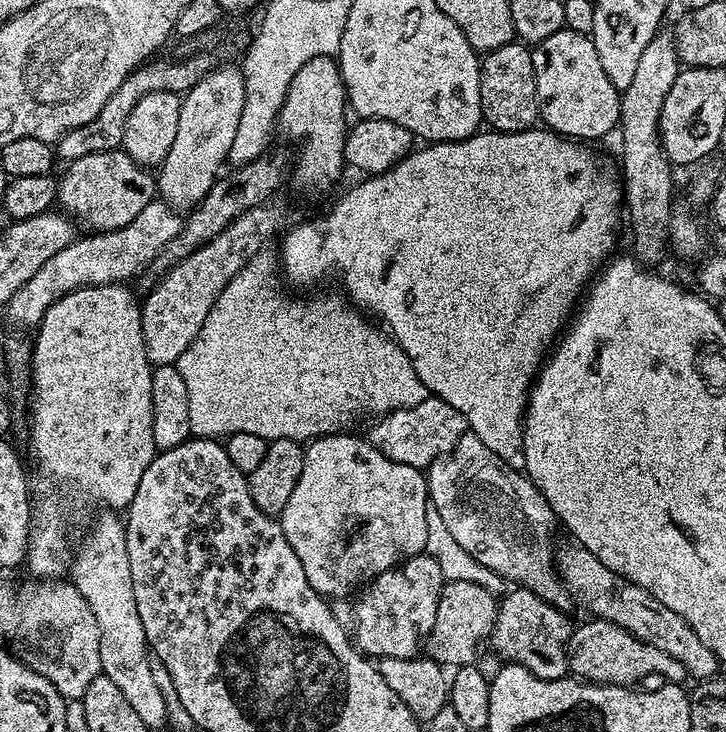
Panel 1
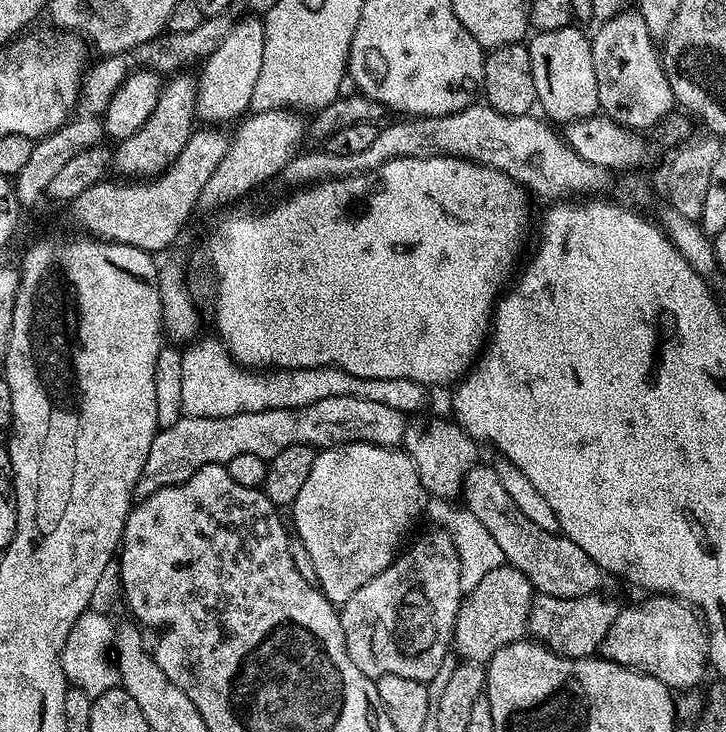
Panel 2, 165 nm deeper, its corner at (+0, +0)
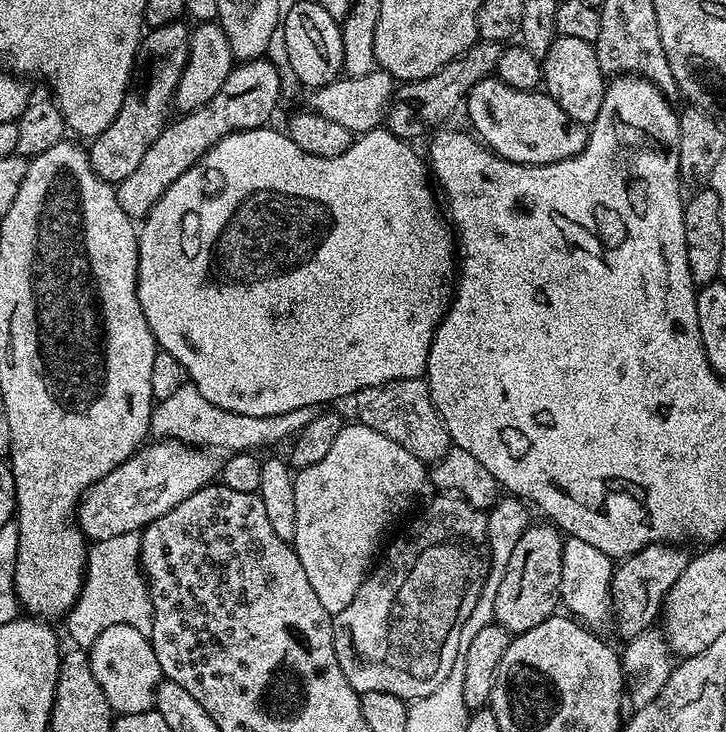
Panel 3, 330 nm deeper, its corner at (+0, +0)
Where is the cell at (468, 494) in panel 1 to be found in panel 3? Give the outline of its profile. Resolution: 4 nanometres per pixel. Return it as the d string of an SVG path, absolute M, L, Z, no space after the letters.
M423 379L395 380L363 388L361 392L356 393L354 403L356 403L355 419L359 423L370 426L370 430L386 434L390 442L398 442L402 450L410 450L414 458L435 462L448 453L450 441L444 419L438 414L430 398L428 385Z

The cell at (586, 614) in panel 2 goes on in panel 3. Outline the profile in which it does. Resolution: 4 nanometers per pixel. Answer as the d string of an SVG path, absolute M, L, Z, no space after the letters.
M675 543L666 544L647 544L641 552L635 552L633 556L623 557L615 565L612 573L612 606L611 615L616 615L616 628L624 635L624 638L631 638L649 631L653 627L652 619L661 615L664 607L664 599L670 590L670 586L674 586L674 582L678 582L678 578L682 575L682 570L686 570L690 556L684 553L683 547L677 546Z

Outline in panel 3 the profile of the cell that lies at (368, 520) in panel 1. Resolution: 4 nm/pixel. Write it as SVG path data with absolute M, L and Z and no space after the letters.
M352 422L340 431L338 438L334 438L334 446L330 446L322 462L299 469L295 478L294 511L298 517L298 530L291 543L298 554L298 562L302 562L302 570L306 570L306 578L310 578L310 586L314 586L314 594L318 594L318 602L322 602L327 612L335 614L346 610L346 606L354 602L354 594L358 594L362 582L367 580L374 564L372 555L384 531L419 496L427 497L433 491L430 472L425 461L414 458L410 450L402 450L398 442L390 442L386 434Z

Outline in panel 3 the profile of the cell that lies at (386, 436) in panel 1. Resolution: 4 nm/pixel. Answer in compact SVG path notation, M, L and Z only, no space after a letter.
M160 438L155 442L145 443L130 459L110 470L110 474L106 474L98 482L94 482L94 486L85 490L78 509L80 531L92 542L139 533L150 522L162 518L162 514L174 510L178 502L190 498L190 494L194 494L199 488L213 483L219 477L222 467L221 457L216 456L219 455L207 446L184 444L180 440Z

